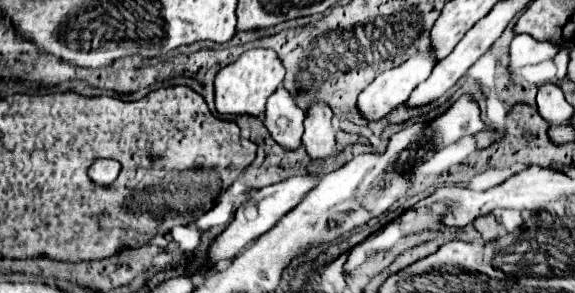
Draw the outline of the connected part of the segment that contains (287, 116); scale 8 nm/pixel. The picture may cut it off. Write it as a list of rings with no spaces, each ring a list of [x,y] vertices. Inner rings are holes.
[[[278,88],[268,98],[264,112],[264,126],[268,134],[274,138],[278,146],[294,150],[300,146],[302,122],[304,122],[304,112],[294,104],[294,98],[284,88]]]

